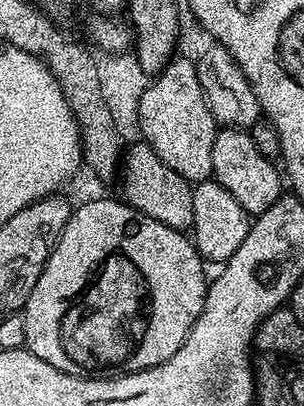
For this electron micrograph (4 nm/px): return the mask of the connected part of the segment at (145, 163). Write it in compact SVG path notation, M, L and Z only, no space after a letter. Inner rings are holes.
M144 141L128 144L123 155L123 177L120 194L124 202L147 217L158 219L163 225L185 233L193 226L193 187L175 169L167 169L163 161ZM125 194L125 195L124 195Z

